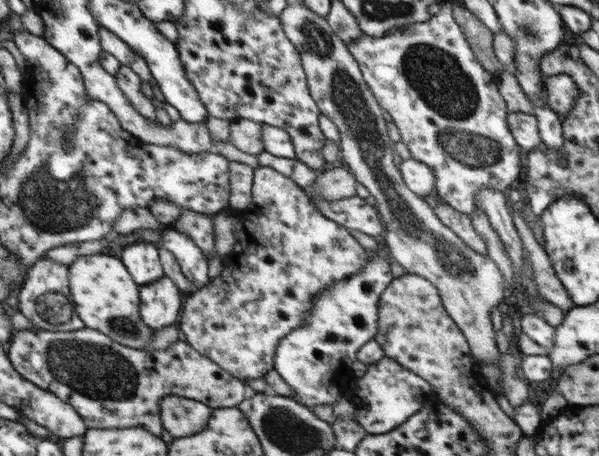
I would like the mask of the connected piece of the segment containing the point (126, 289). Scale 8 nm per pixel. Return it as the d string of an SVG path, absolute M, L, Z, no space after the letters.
M86 255L77 258L69 266L69 287L73 290L73 300L77 314L85 327L110 336L125 347L141 350L153 333L138 315L138 284L126 271L120 258L110 255Z

